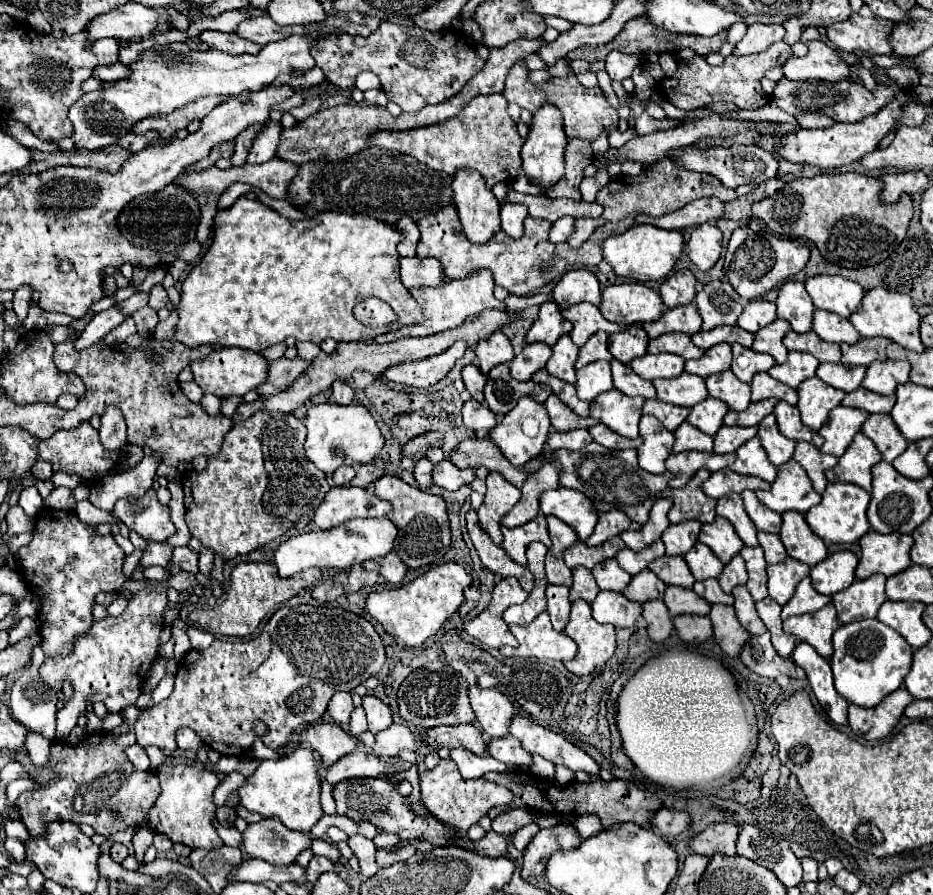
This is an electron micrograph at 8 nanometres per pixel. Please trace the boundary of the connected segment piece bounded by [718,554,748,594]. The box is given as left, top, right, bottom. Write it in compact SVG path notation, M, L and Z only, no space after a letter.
M736 554L722 570L722 574L718 576L718 582L722 586L724 592L732 592L734 586L738 584L746 584L748 582L748 572L746 572L746 566L744 566L744 560L740 554Z

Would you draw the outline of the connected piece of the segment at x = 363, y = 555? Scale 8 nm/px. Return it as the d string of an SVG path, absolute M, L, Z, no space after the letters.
M356 518L348 520L342 526L332 530L318 530L318 532L304 532L300 536L292 536L278 546L274 552L274 564L278 568L280 578L288 578L304 568L338 568L346 570L354 564L362 564L364 560L378 558L388 554L394 546L396 526L388 518Z

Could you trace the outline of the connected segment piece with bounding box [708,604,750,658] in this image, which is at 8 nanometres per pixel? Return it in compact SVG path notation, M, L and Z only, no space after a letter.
M712 604L712 610L708 616L712 620L716 644L724 650L724 654L732 658L738 656L744 642L750 638L750 634L740 626L734 614L734 608L726 604Z

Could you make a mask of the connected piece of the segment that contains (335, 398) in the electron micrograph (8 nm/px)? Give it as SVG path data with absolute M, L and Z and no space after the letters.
M336 380L332 384L332 402L348 406L348 404L352 404L352 400L354 400L354 390L346 382L338 382Z

